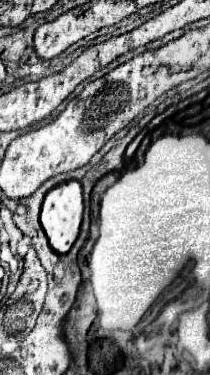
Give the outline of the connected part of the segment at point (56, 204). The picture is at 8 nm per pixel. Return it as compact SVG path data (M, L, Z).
M66 181L46 193L40 213L42 229L56 253L68 253L80 233L82 223L82 185Z

